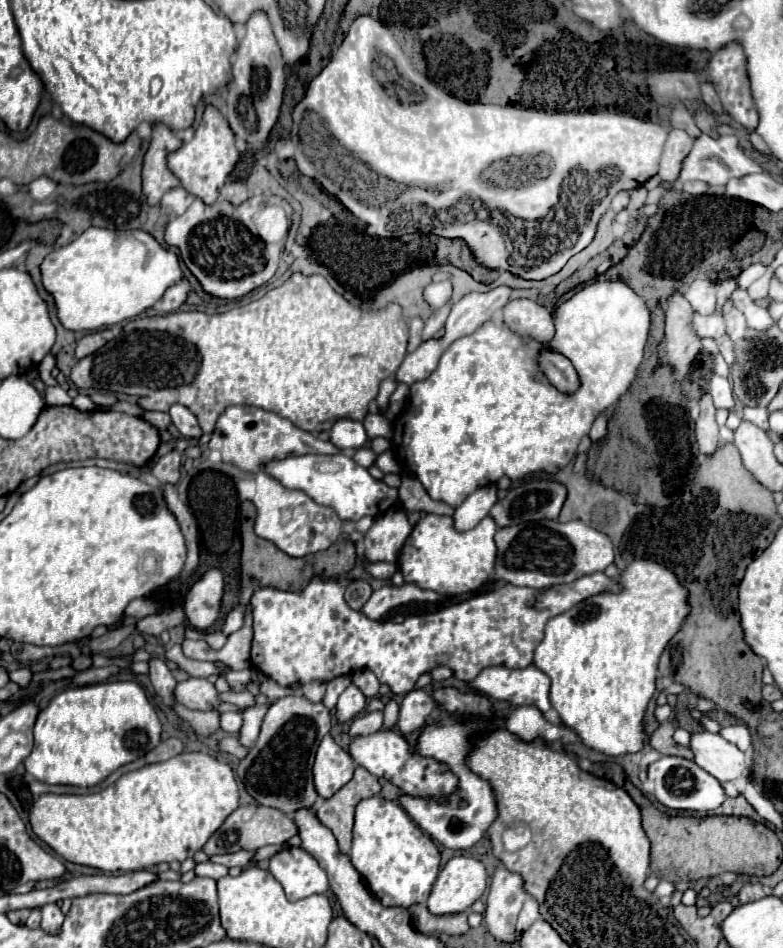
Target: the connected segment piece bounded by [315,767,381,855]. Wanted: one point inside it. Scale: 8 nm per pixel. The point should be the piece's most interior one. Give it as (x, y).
(336, 813)

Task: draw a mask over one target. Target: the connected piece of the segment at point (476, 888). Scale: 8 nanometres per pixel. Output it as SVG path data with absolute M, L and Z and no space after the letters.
M457 855L441 869L429 895L427 909L435 915L467 911L483 895L485 887L485 865L475 857Z

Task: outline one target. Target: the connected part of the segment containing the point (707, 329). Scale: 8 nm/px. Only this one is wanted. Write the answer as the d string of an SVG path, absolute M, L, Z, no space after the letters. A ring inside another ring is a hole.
M695 313L691 327L695 329L695 333L699 337L721 337L721 335L725 335L723 321L717 319L717 317L713 317L713 315L711 317L701 317L701 315Z

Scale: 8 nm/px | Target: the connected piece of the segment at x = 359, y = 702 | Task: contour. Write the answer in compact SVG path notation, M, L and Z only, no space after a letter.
M349 685L341 693L341 697L335 705L335 717L339 723L349 723L359 713L363 713L363 709L365 709L365 695L355 685Z

